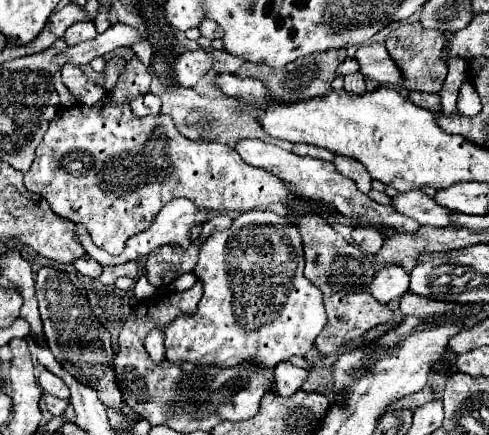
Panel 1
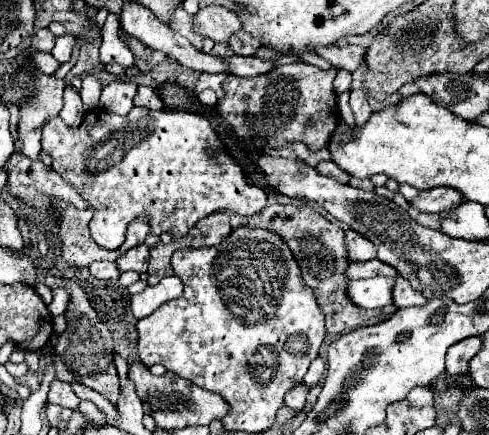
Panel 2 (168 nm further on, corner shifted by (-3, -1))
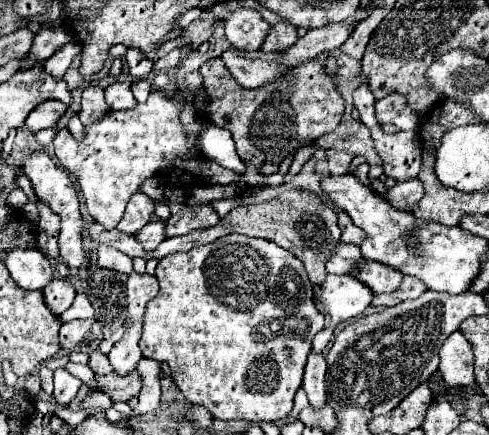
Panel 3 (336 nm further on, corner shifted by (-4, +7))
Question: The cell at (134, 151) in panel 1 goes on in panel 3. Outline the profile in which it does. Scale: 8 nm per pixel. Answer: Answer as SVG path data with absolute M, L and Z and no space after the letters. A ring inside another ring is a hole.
M154 90L144 104L132 110L108 112L104 118L84 126L84 138L76 140L68 128L62 128L54 136L54 152L62 168L78 182L82 196L86 198L88 214L112 230L120 222L126 204L132 194L140 192L144 180L160 178L172 188L196 188L204 186L204 176L188 172L186 162L192 160L192 150L188 148L190 134L180 122L180 112L188 102L184 90L162 92Z

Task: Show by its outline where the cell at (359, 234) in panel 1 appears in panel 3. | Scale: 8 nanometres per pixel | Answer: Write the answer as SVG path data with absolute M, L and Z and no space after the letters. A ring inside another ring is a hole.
M340 212L340 214L338 214L338 226L340 226L340 230L342 230L342 242L344 242L344 244L356 244L356 246L360 246L360 244L364 242L364 230L358 228L358 226L350 220L350 216L348 216L346 212Z

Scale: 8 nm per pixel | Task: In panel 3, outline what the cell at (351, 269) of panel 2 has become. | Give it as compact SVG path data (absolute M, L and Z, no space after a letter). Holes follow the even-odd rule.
M338 244L336 254L328 260L328 274L350 274L358 268L358 264L368 262L362 258L360 246L354 244Z

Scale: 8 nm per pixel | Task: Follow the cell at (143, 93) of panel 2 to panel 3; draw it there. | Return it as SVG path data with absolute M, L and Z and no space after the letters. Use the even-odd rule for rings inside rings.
M138 80L138 82L132 84L132 92L134 92L134 98L136 98L138 102L146 102L150 90L152 90L150 80Z

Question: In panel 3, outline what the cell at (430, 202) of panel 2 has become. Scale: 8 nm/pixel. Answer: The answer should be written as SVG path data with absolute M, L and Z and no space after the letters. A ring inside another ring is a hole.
M418 178L406 180L406 182L398 182L394 188L390 188L390 198L388 202L398 208L398 210L412 210L414 204L420 202L420 198L424 196L424 184Z

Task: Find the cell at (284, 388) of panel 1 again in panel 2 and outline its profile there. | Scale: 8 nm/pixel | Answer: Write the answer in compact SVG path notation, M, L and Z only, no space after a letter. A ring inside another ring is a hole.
M297 384L291 392L287 392L285 396L285 406L293 412L303 412L303 406L305 406L305 396L307 396L307 388Z

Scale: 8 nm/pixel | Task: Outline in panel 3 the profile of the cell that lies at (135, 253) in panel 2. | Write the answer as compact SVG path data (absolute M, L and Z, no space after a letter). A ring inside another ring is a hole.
M162 220L146 224L146 226L136 234L136 240L142 244L142 248L144 248L146 252L154 252L164 238L166 238L166 236L164 236L164 222L162 222Z

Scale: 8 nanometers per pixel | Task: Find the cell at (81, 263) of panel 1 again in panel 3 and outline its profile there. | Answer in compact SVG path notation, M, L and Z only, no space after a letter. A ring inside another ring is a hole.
M100 246L98 248L98 266L130 274L132 272L132 258L110 248L110 246Z

